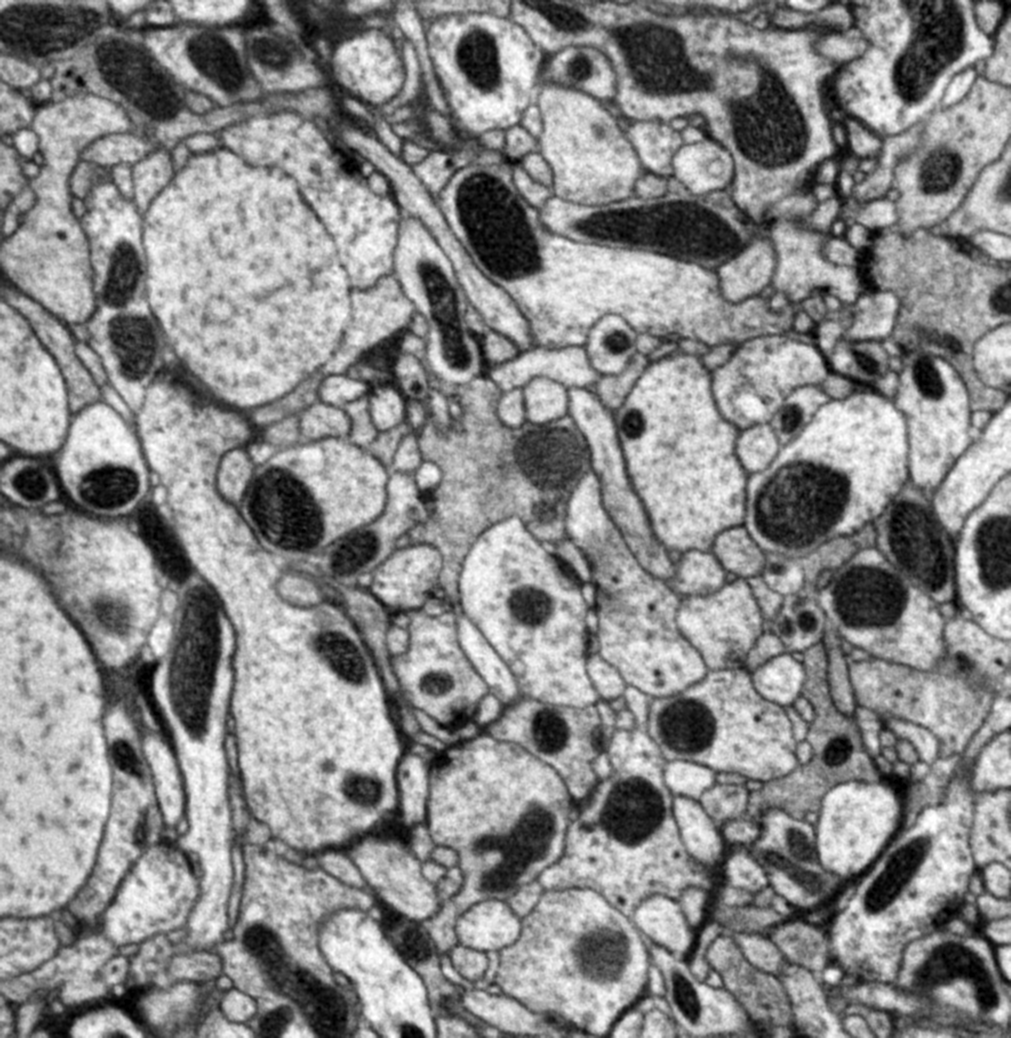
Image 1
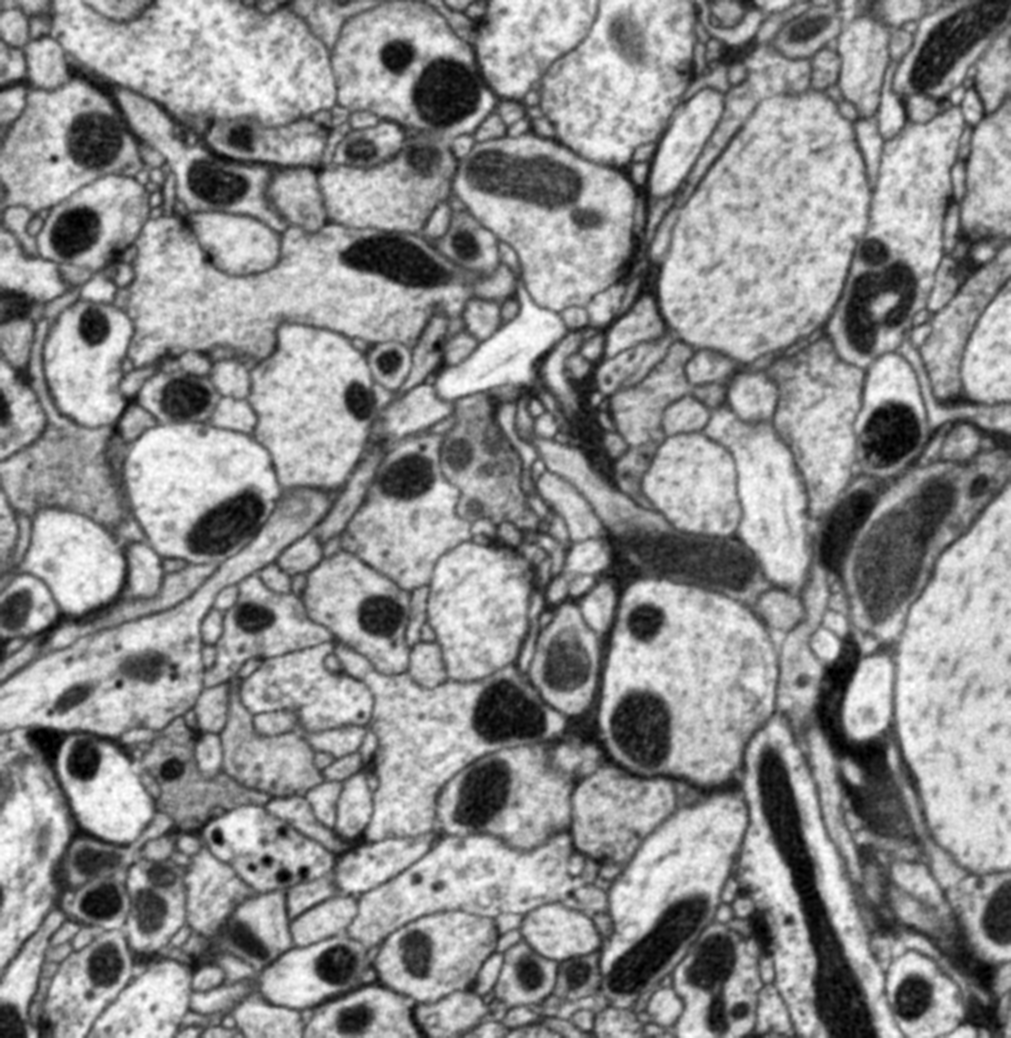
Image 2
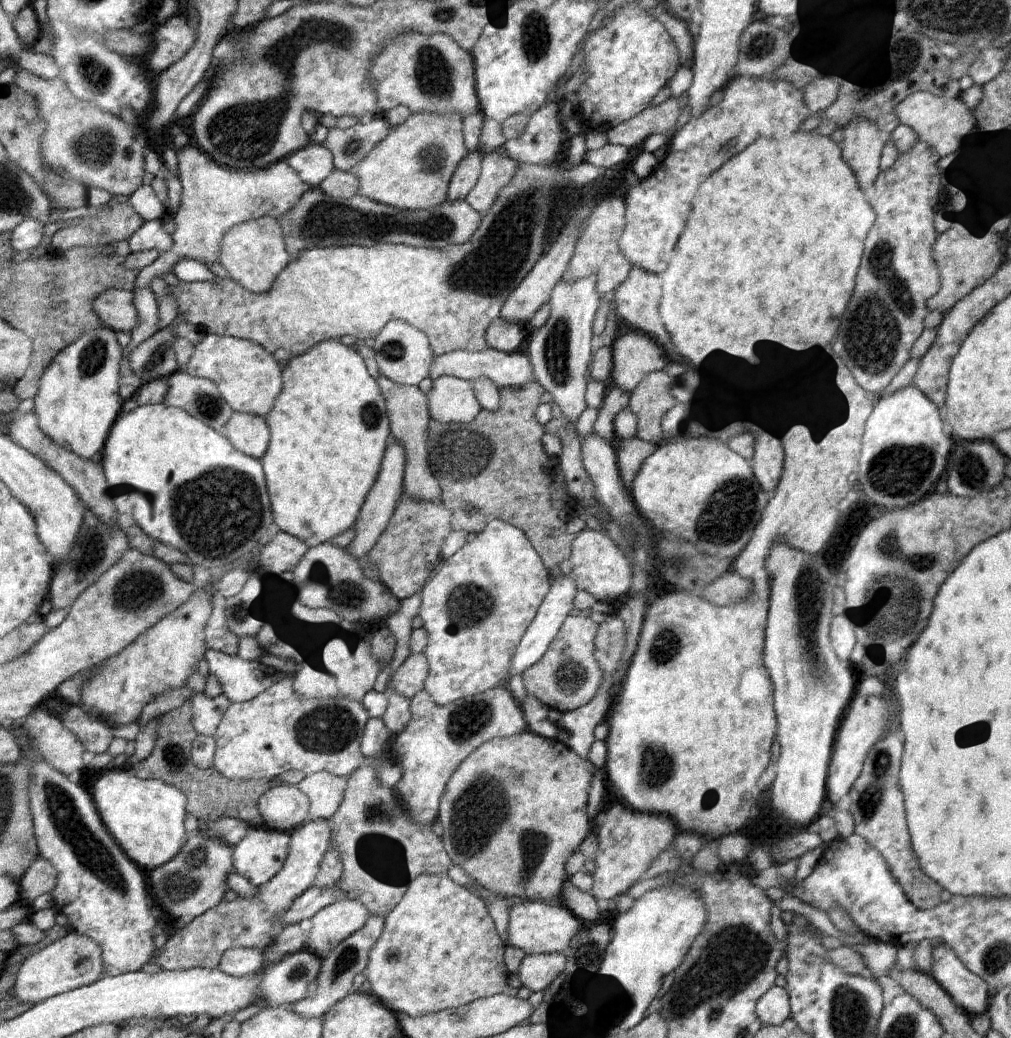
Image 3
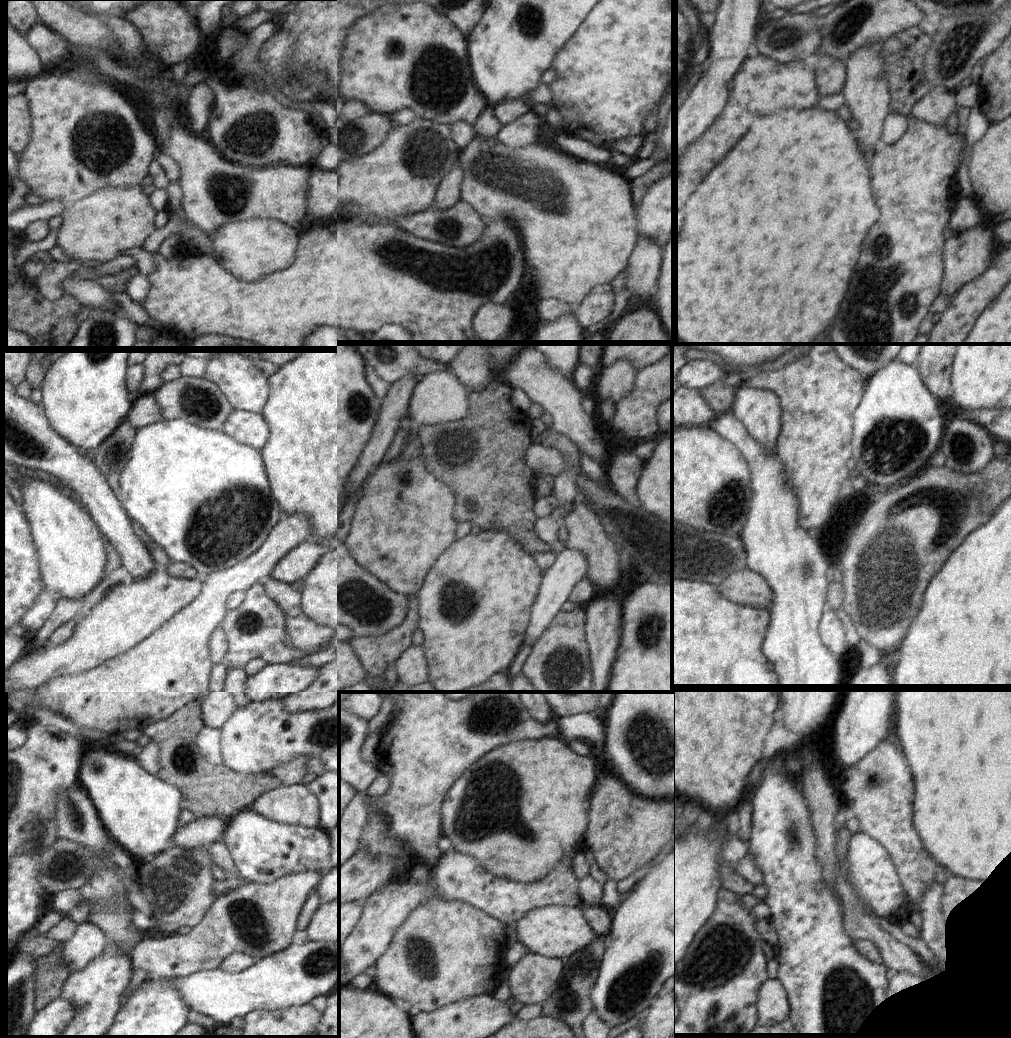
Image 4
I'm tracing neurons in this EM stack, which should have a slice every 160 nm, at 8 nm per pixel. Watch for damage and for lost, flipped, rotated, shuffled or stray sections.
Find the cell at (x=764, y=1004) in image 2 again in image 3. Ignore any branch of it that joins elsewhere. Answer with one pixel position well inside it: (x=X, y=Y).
(x=774, y=1008)

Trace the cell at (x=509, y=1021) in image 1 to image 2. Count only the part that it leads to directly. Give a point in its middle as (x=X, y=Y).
(x=448, y=1020)

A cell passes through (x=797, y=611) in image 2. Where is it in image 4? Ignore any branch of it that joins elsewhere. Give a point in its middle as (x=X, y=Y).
(x=745, y=588)

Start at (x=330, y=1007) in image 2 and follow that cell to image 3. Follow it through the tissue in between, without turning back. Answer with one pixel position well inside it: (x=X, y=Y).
(x=357, y=1034)

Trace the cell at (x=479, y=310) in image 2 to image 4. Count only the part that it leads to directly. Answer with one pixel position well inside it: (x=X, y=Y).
(x=495, y=321)

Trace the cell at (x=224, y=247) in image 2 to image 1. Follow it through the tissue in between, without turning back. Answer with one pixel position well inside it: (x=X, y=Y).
(x=747, y=274)

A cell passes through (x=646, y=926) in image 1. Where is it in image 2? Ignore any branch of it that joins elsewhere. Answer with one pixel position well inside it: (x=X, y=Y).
(x=332, y=918)

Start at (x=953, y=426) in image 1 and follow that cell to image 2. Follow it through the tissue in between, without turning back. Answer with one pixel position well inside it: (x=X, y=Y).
(x=82, y=355)

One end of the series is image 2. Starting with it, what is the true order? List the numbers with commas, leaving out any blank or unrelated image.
2, 4, 3, 1

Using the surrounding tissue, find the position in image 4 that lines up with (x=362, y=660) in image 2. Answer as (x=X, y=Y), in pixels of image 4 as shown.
(x=357, y=657)

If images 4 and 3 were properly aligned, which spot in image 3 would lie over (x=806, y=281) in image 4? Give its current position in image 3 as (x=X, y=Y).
(x=802, y=286)

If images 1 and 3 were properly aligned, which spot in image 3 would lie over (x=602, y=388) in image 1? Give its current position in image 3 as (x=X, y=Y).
(x=408, y=388)

